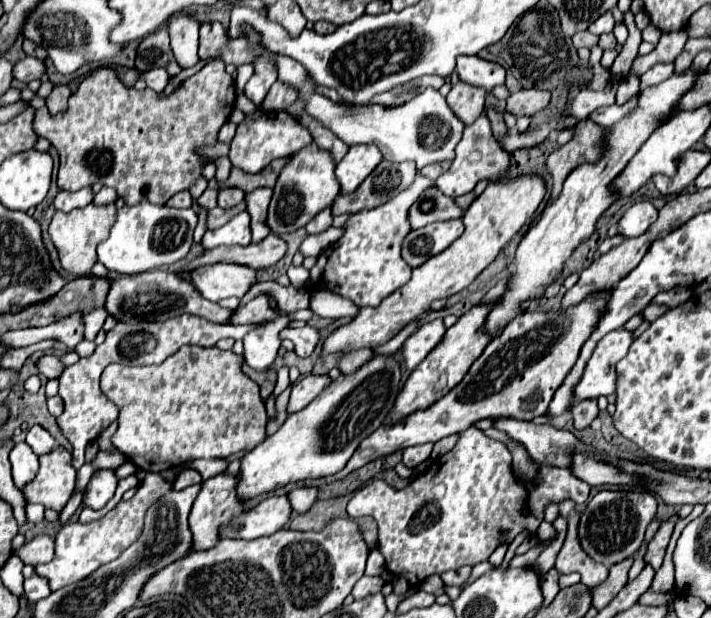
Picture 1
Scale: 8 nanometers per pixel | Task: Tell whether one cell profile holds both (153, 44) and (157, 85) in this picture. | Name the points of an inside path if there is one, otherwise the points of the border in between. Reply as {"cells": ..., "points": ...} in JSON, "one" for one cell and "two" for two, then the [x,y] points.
{"cells":"two","points":[[141,72],[151,69],[151,66],[160,66],[166,69],[170,77]]}

